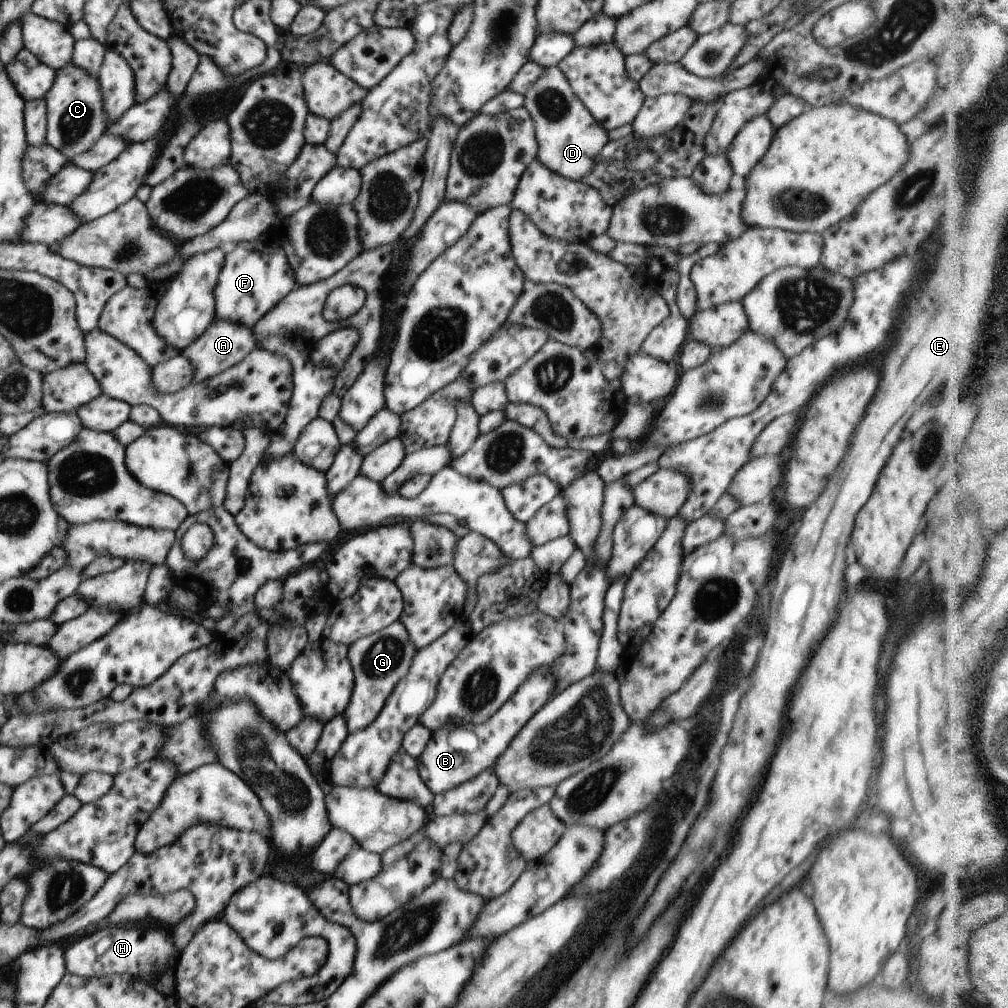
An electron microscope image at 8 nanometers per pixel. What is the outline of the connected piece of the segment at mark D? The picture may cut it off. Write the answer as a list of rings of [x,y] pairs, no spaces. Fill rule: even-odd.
[[[558,65],[545,67],[538,80],[523,94],[523,97],[523,107],[534,121],[538,160],[564,178],[581,181],[592,168],[593,158],[608,143],[608,131],[594,120],[586,105],[578,100],[569,80]]]

